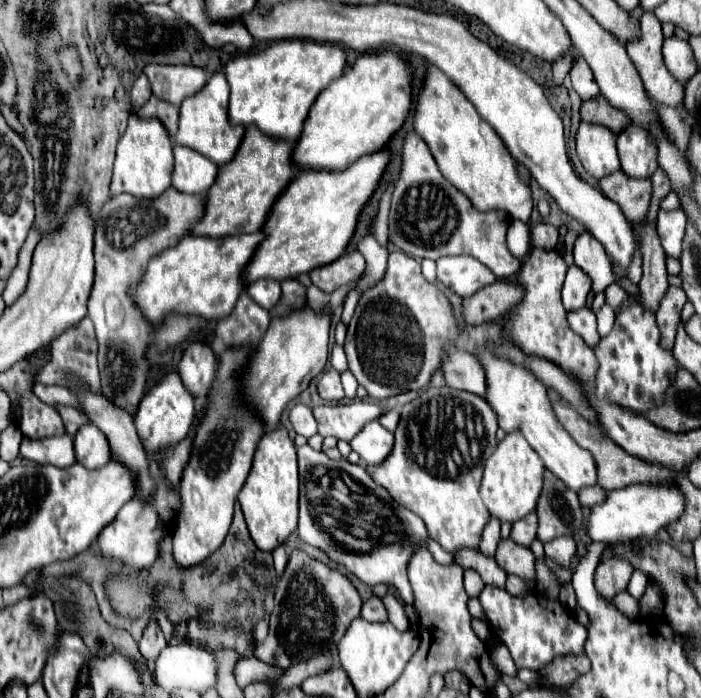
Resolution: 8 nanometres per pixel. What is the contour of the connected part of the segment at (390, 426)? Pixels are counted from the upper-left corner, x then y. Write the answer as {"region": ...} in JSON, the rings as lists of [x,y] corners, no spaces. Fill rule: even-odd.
{"region":[[[387,410],[387,412],[383,412],[383,416],[379,416],[379,424],[383,424],[389,432],[395,432],[397,422],[399,422],[399,412],[397,410]]]}

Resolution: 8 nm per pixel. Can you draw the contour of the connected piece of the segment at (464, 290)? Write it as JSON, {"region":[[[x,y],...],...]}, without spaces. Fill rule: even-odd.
{"region":[[[445,256],[437,260],[437,276],[451,292],[461,298],[475,294],[485,284],[493,284],[495,274],[479,264],[479,260],[471,256]]]}

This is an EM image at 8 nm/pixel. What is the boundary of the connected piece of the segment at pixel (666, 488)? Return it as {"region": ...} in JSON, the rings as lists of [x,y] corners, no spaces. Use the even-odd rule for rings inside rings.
{"region":[[[635,484],[621,490],[613,490],[607,494],[603,504],[591,508],[587,520],[587,536],[591,542],[603,542],[605,546],[613,546],[625,540],[643,540],[655,538],[659,530],[663,530],[669,522],[677,520],[683,514],[685,502],[683,494],[673,484]]]}

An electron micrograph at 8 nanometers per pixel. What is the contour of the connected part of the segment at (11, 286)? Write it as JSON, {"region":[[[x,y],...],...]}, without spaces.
{"region":[[[31,228],[29,230],[29,236],[19,252],[19,262],[15,266],[15,270],[11,272],[11,276],[7,278],[7,286],[5,286],[5,292],[3,292],[3,300],[7,306],[11,306],[27,288],[27,276],[29,276],[29,268],[31,268],[31,256],[33,256],[33,250],[37,246],[41,238],[41,232],[37,228]]]}

